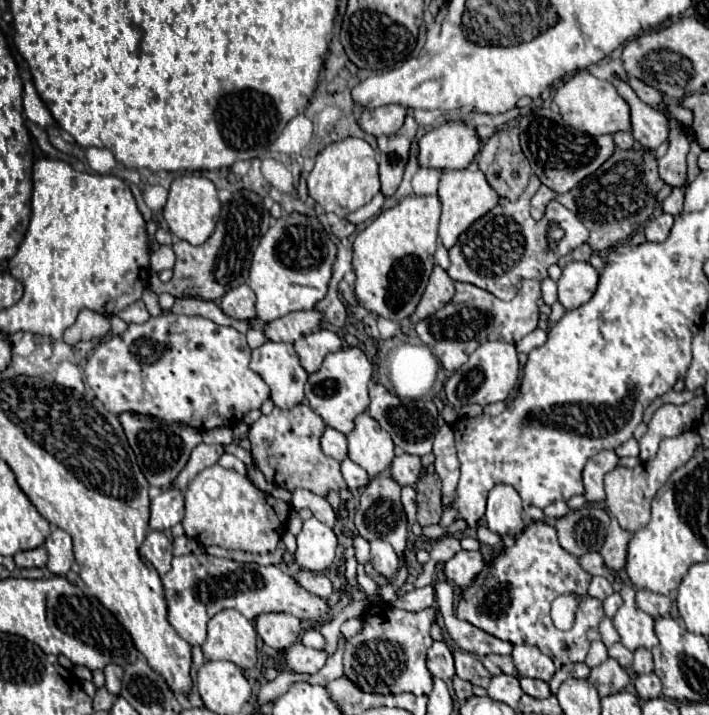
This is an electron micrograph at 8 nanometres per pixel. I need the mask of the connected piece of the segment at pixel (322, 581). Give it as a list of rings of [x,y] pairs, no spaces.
[[[301,569],[297,575],[295,575],[295,581],[305,587],[309,593],[317,595],[317,597],[323,597],[327,599],[331,593],[333,593],[333,583],[327,575],[323,573],[311,573],[311,571],[305,571]]]

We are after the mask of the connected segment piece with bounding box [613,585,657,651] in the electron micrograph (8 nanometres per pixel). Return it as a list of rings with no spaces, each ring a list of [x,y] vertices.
[[[623,585],[619,593],[625,603],[615,613],[613,625],[621,635],[621,643],[629,651],[635,651],[639,647],[653,649],[657,645],[657,635],[653,631],[653,617],[635,605],[635,589],[631,585]]]

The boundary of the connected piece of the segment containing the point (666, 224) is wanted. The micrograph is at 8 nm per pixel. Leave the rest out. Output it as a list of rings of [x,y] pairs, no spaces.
[[[661,213],[645,225],[645,237],[651,243],[663,243],[669,237],[671,227],[673,227],[673,217],[667,213]]]

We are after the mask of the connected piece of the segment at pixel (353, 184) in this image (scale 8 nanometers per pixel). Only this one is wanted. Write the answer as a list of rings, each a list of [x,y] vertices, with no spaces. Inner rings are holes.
[[[347,137],[335,143],[329,143],[323,151],[315,157],[315,167],[307,179],[309,195],[323,207],[325,213],[335,213],[337,217],[345,217],[363,205],[367,205],[373,195],[381,189],[375,149],[357,137]]]

